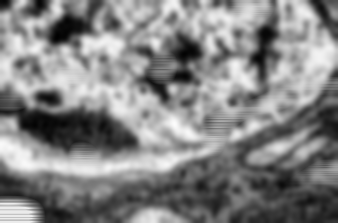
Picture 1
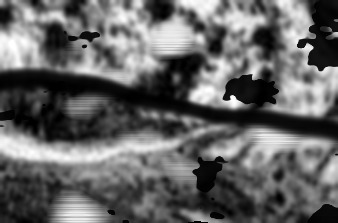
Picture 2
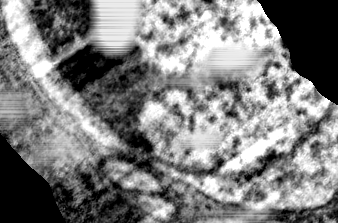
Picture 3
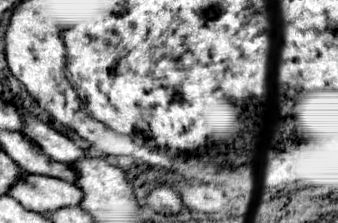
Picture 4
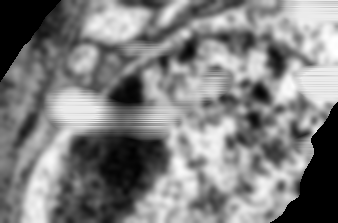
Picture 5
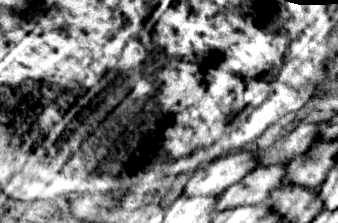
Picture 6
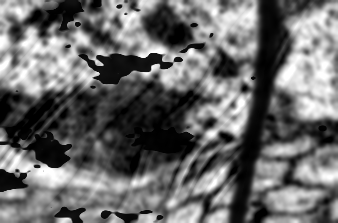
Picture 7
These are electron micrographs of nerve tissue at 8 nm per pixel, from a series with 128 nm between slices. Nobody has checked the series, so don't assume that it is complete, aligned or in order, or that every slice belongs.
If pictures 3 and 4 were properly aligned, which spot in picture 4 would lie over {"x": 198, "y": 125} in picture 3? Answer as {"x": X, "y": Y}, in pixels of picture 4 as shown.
{"x": 157, "y": 103}

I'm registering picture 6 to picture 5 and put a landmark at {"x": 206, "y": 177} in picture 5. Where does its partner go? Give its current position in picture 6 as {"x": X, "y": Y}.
{"x": 137, "y": 45}

